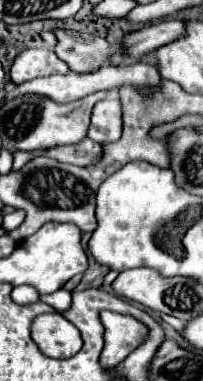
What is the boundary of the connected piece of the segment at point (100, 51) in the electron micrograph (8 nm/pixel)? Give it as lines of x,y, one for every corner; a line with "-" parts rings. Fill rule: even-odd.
54,29
54,35
58,41
54,53
76,73
94,71
110,59
110,43
102,37
64,29

